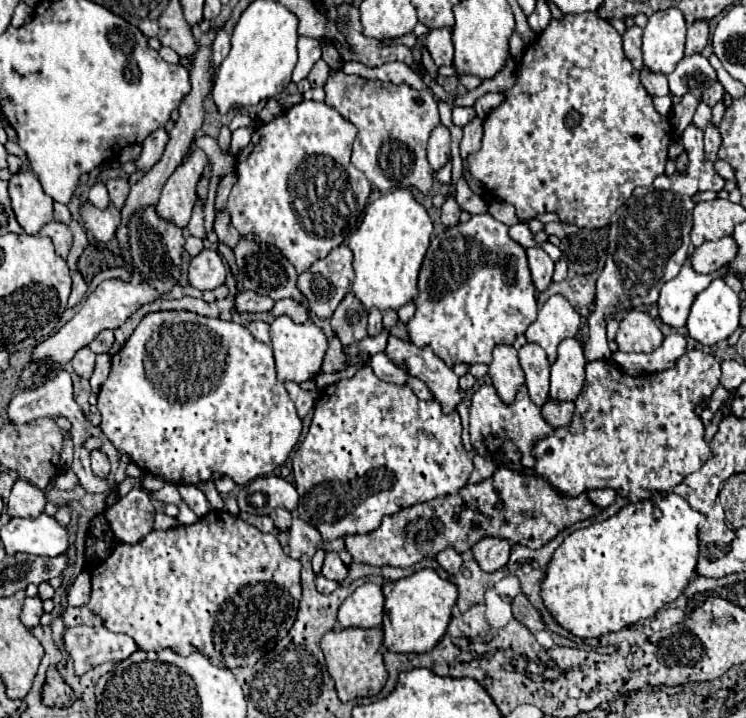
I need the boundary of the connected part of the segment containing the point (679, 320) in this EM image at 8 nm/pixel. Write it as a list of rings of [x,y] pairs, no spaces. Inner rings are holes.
[[[683,264],[683,268],[679,270],[679,274],[665,282],[657,300],[657,310],[659,310],[659,318],[663,324],[671,326],[671,328],[683,328],[689,316],[689,308],[695,300],[695,296],[699,292],[703,292],[709,282],[713,280],[713,276],[709,274],[697,274],[691,272],[691,264]]]

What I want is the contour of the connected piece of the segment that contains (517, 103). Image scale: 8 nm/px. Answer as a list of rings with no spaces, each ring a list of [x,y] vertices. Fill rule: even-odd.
[[[595,12],[565,14],[563,20],[551,20],[545,32],[541,32],[539,38],[525,48],[517,78],[519,80],[515,82],[515,86],[507,90],[507,100],[483,120],[481,148],[479,152],[469,154],[467,160],[469,160],[471,176],[477,178],[497,200],[513,204],[519,220],[529,220],[545,212],[555,212],[563,224],[575,224],[577,228],[603,228],[609,224],[611,214],[631,196],[633,188],[649,186],[659,174],[663,174],[665,162],[667,162],[667,148],[673,138],[673,128],[669,120],[663,118],[653,108],[653,98],[647,94],[647,90],[639,82],[639,72],[631,66],[631,62],[623,54],[621,34],[607,20],[601,20]]]

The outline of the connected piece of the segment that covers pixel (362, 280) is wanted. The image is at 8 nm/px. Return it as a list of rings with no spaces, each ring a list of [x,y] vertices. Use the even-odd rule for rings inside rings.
[[[393,190],[385,192],[381,198],[371,202],[365,208],[365,216],[361,226],[353,232],[349,238],[349,248],[353,252],[353,270],[355,270],[355,282],[353,282],[353,294],[357,300],[365,306],[365,310],[371,310],[373,306],[385,314],[387,310],[399,310],[403,304],[413,302],[417,298],[417,278],[421,270],[421,262],[425,258],[425,252],[429,248],[429,238],[433,232],[433,222],[427,214],[427,210],[411,196],[409,190]]]

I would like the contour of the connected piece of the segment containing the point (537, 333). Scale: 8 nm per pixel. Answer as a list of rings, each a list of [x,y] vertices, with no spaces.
[[[551,296],[537,314],[537,320],[527,328],[525,336],[529,342],[539,344],[547,352],[547,360],[553,364],[557,346],[565,338],[575,338],[579,332],[579,314],[567,298]]]

